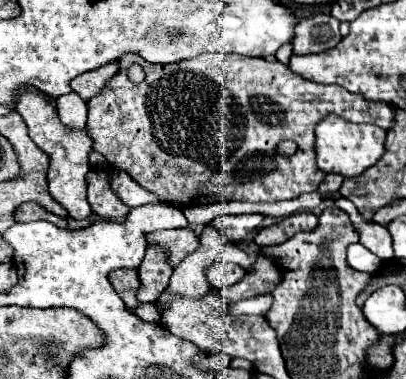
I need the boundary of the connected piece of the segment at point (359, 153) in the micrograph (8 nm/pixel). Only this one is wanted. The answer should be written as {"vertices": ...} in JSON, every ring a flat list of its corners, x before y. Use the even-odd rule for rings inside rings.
{"vertices":[[327,114,315,126,315,160,317,168,325,174,341,174,345,178,355,178,373,166,385,152,385,136,377,126,371,124,353,124,341,116]]}

